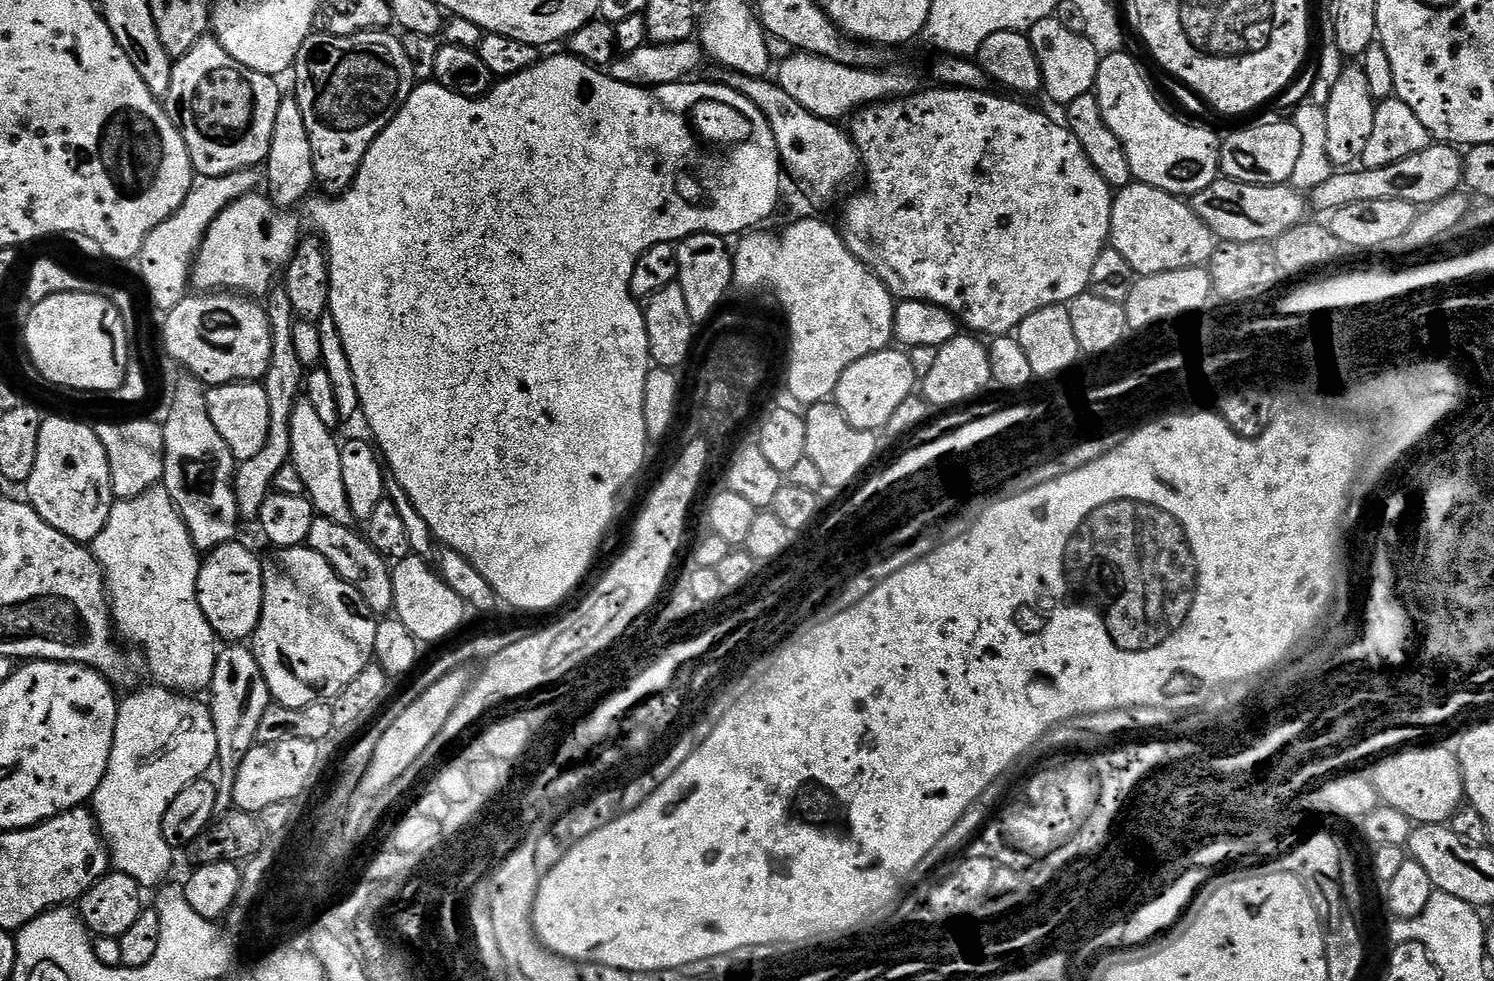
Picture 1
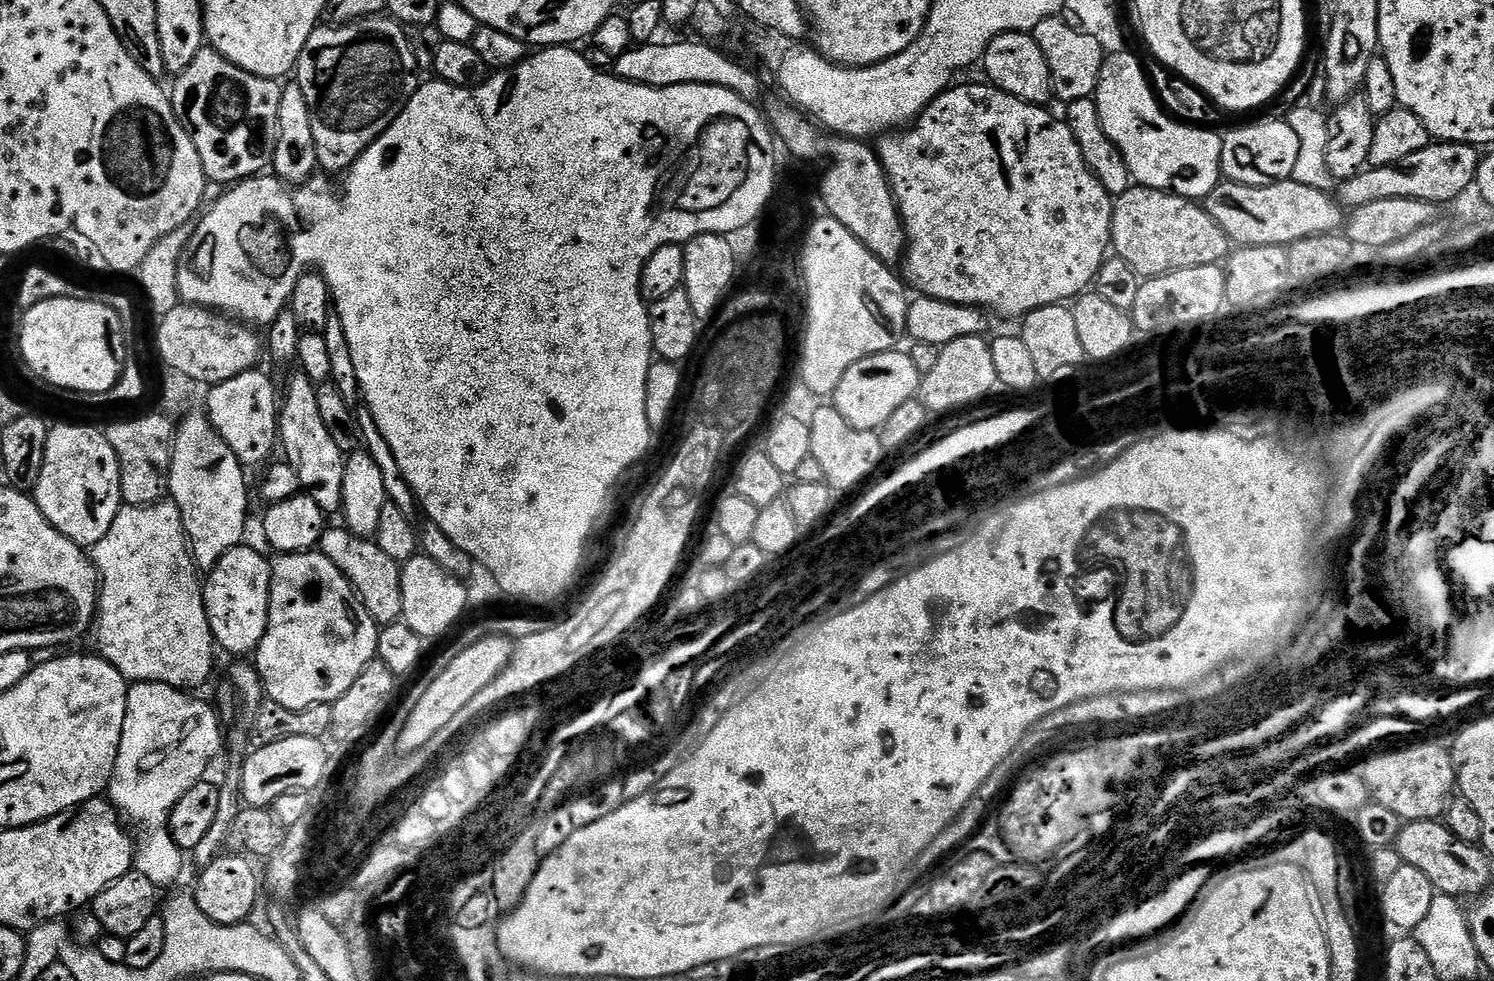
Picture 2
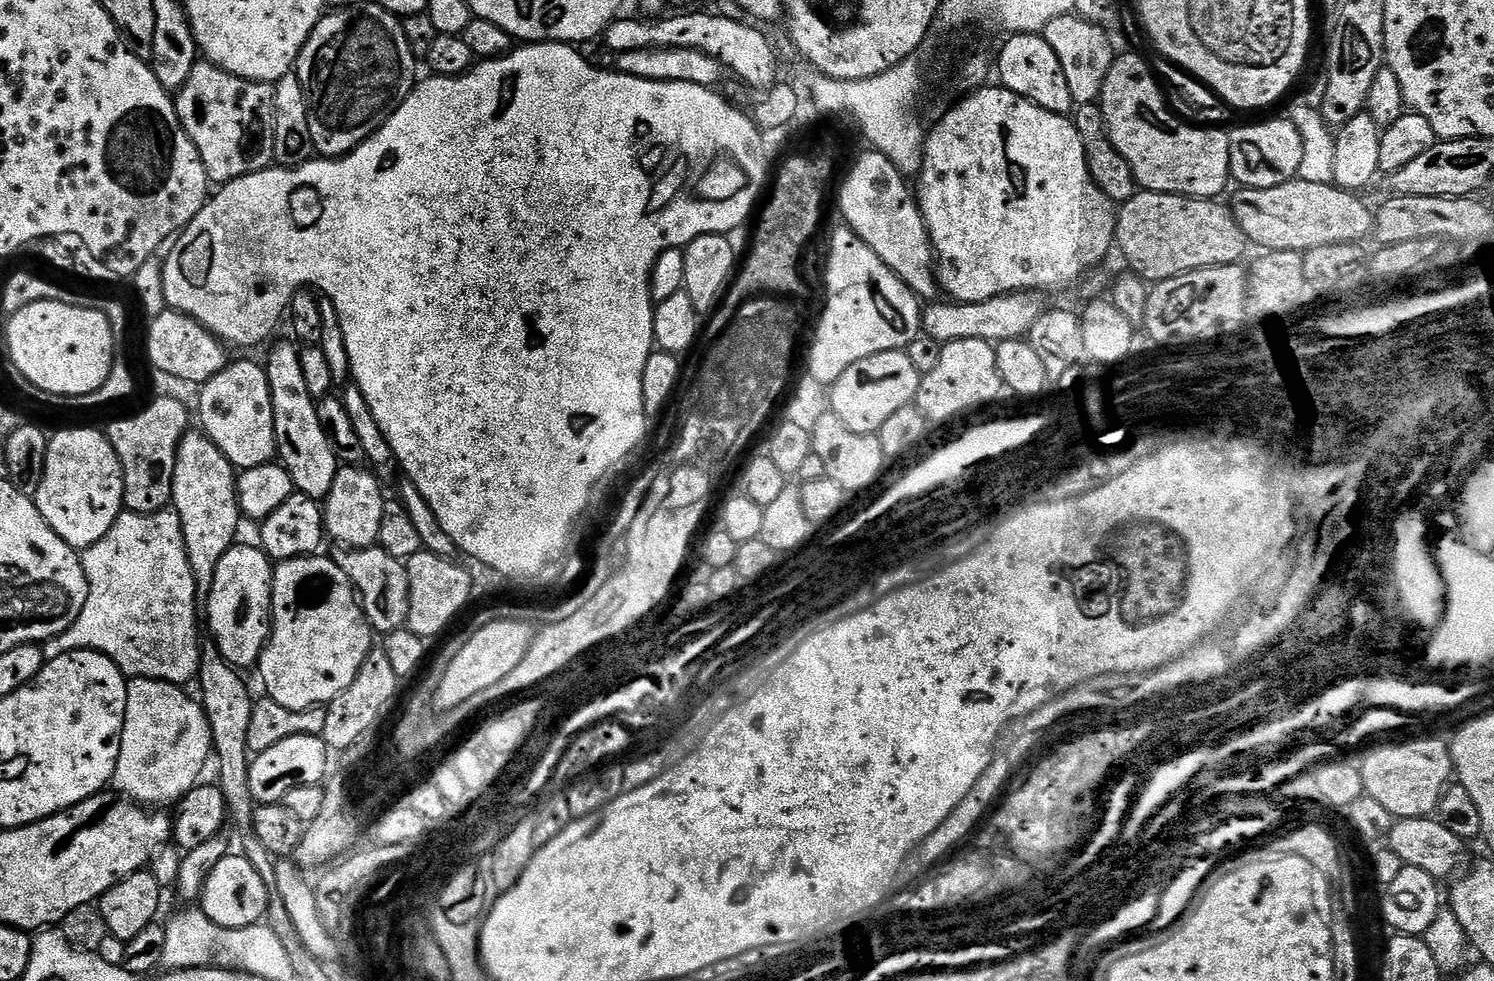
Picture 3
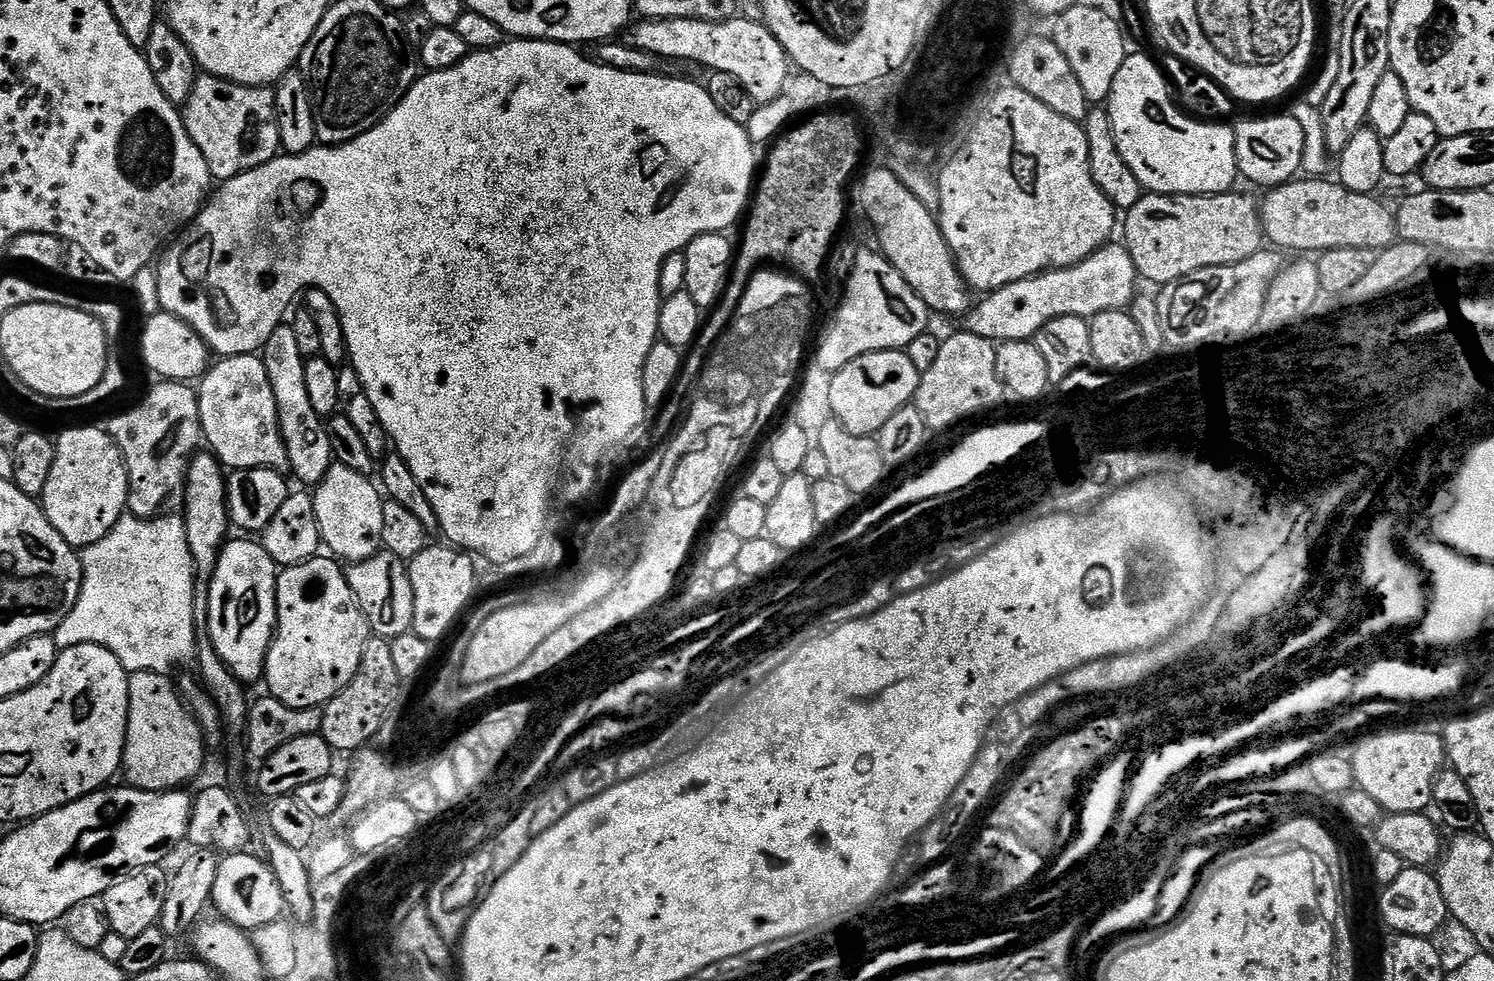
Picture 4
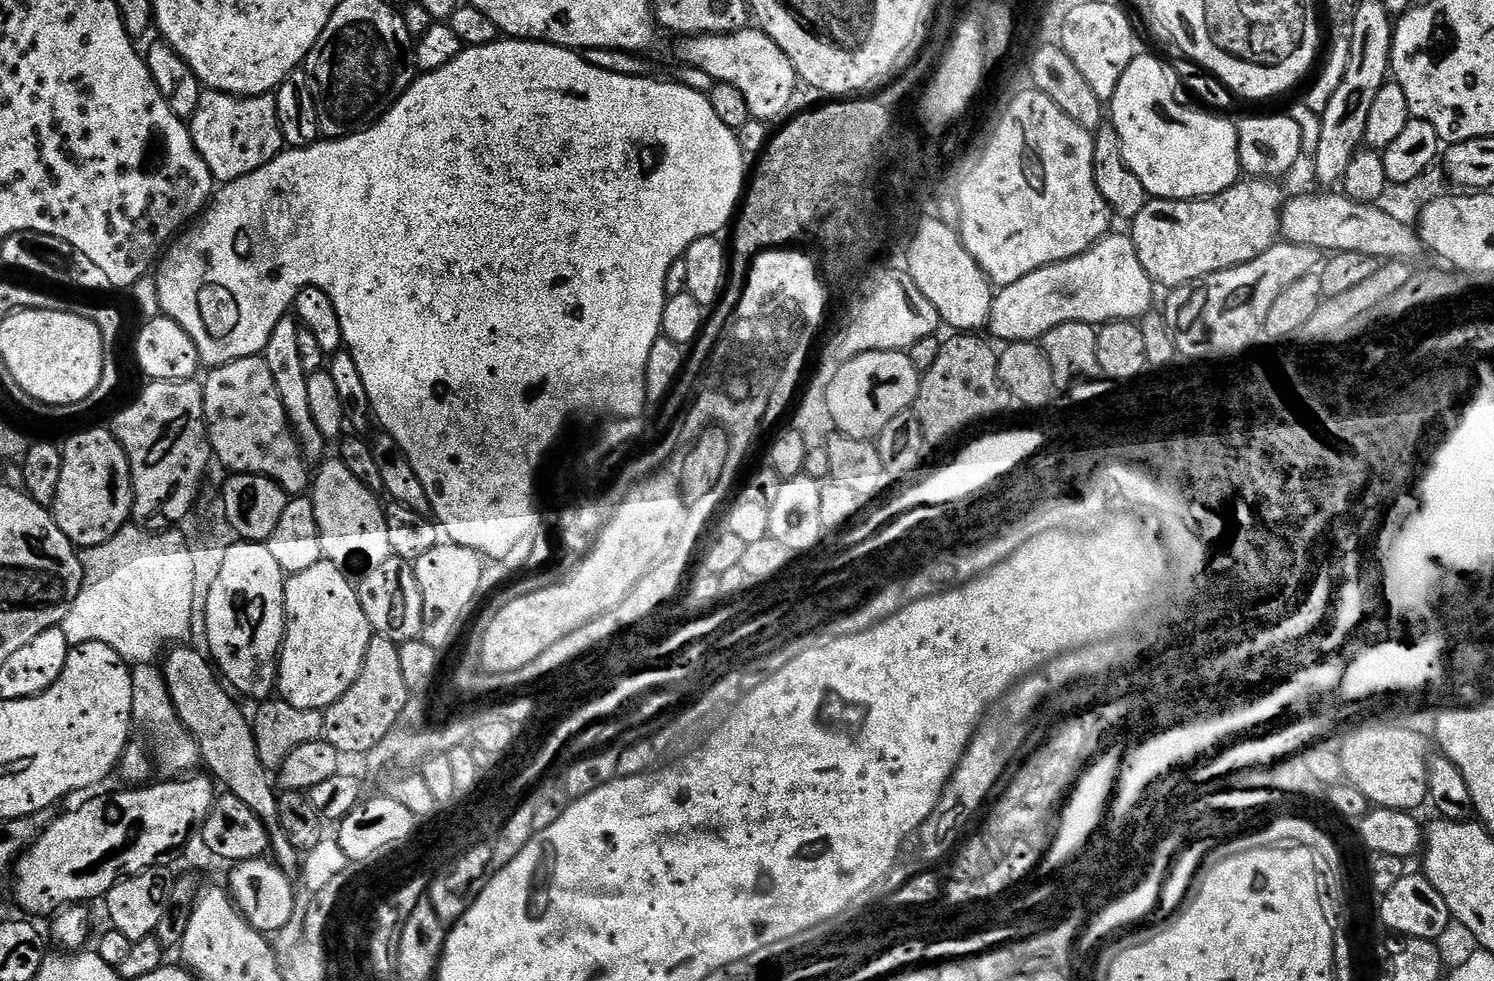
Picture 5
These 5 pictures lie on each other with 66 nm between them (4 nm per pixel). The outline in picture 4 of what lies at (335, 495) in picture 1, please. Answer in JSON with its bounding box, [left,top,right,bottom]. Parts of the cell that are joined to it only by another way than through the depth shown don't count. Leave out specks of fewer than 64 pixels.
[262,322,334,485]

